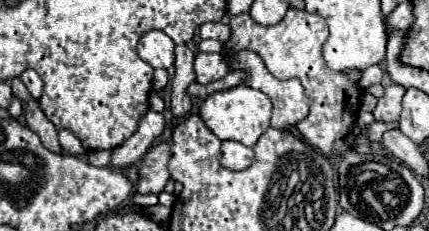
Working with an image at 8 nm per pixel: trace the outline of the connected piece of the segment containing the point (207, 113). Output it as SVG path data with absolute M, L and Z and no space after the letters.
M237 85L233 89L227 91L219 91L209 95L203 103L201 103L201 117L207 123L207 127L221 139L235 139L243 145L253 147L257 143L257 139L267 131L269 127L269 119L271 119L271 99L249 87L249 85Z

